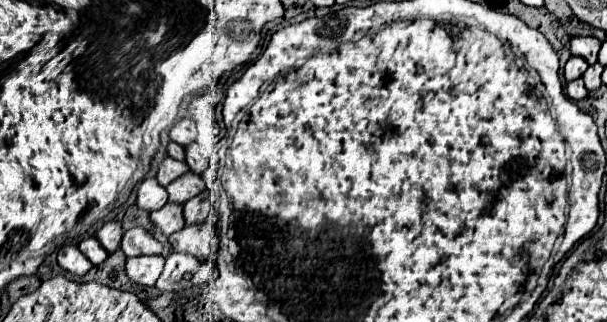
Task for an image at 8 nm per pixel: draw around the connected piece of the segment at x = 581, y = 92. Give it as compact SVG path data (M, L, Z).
M581 77L567 83L567 95L569 95L571 99L575 99L575 101L579 101L579 99L583 99L583 97L587 95L587 89L585 89L585 83L583 83Z

